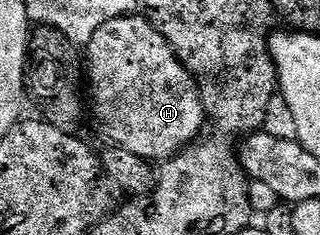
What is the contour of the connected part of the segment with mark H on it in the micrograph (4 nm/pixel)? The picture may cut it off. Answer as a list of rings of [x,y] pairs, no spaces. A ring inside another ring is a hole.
[[[146,16],[118,17],[97,27],[93,39],[85,46],[85,77],[89,82],[90,104],[91,101],[95,104],[95,121],[103,128],[108,137],[106,140],[112,145],[120,145],[125,151],[133,151],[133,155],[146,161],[162,163],[168,157],[174,157],[192,141],[200,140],[203,124],[208,124],[195,76],[179,61],[171,44]]]

